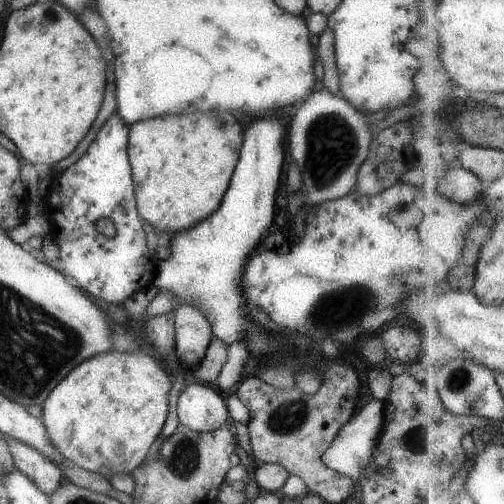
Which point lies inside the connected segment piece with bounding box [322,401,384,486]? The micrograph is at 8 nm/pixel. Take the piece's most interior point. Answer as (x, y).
(353, 448)

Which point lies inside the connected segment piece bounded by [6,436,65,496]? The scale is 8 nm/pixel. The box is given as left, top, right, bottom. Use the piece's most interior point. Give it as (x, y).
(42, 470)

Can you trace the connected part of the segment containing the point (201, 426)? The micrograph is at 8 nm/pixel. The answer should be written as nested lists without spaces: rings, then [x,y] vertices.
[[[188,381],[179,395],[176,414],[181,424],[200,434],[229,423],[229,412],[222,396],[204,382]]]

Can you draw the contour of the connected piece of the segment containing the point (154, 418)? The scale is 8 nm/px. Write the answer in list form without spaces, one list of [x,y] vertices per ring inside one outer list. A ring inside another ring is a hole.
[[[110,350],[90,356],[61,380],[43,402],[42,418],[48,440],[56,450],[65,454],[68,462],[90,472],[100,472],[107,479],[112,474],[131,473],[143,464],[159,441],[166,415],[168,392],[173,382],[156,360],[143,351],[118,352]]]

